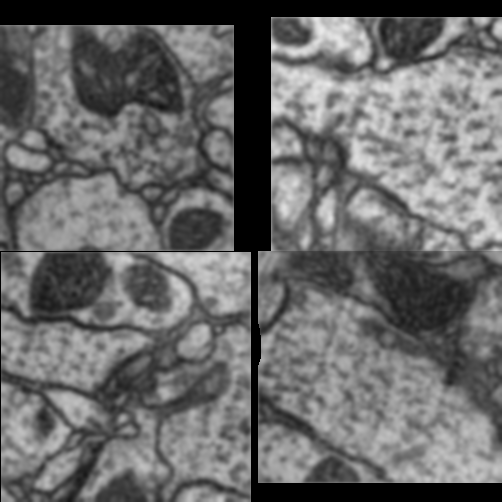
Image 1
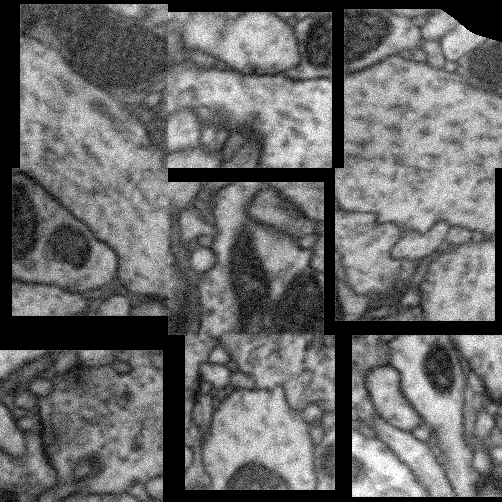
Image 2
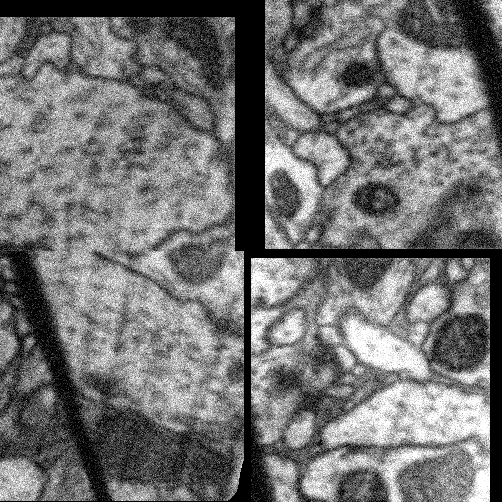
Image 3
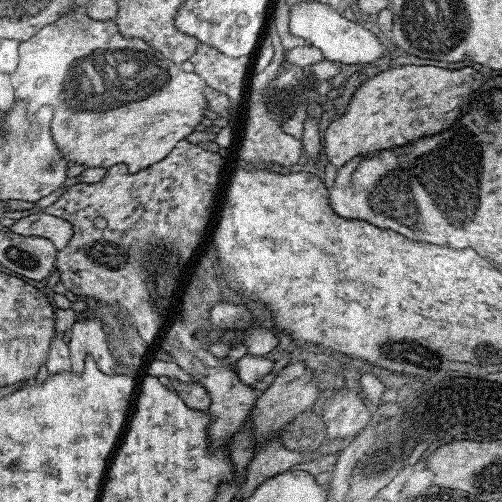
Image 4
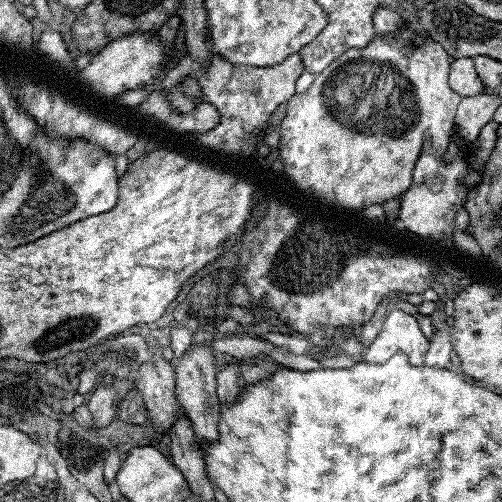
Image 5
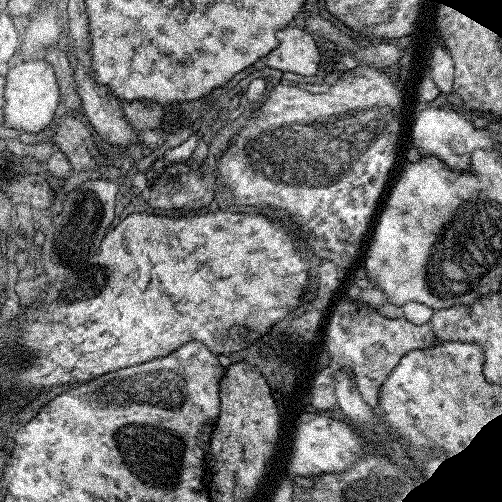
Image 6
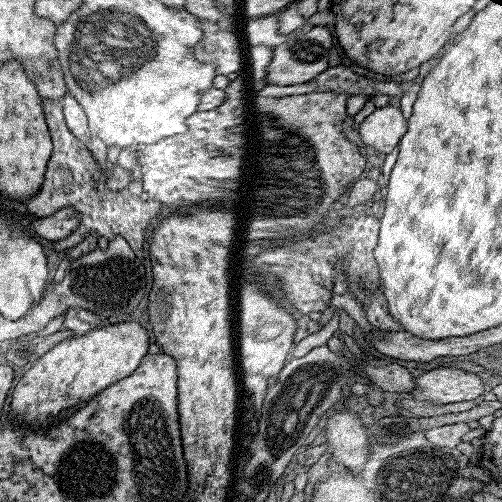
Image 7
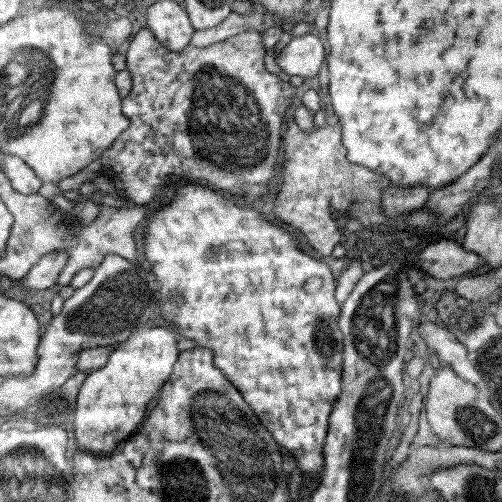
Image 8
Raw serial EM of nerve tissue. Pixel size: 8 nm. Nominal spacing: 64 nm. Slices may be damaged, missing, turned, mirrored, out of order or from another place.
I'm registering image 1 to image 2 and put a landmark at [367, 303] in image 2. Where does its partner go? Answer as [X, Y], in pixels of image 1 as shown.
[206, 86]

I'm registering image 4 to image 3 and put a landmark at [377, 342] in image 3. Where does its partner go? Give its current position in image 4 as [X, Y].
[347, 36]

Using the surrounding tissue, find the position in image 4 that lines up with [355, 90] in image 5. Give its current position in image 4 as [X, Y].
[127, 74]

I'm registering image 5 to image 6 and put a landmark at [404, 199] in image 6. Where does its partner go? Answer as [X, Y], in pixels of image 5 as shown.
[359, 187]

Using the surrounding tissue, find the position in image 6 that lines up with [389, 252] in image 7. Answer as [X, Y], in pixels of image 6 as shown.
[189, 76]

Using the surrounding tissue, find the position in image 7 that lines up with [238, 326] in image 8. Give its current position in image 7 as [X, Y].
[216, 346]

